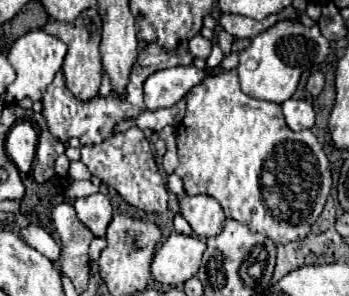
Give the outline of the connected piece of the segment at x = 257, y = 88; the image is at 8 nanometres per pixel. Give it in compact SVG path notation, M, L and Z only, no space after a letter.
M277 22L269 30L251 40L251 46L239 56L239 80L241 90L257 100L269 100L283 104L297 90L303 70L321 64L329 54L329 42L321 36L319 26L305 28L301 22Z

